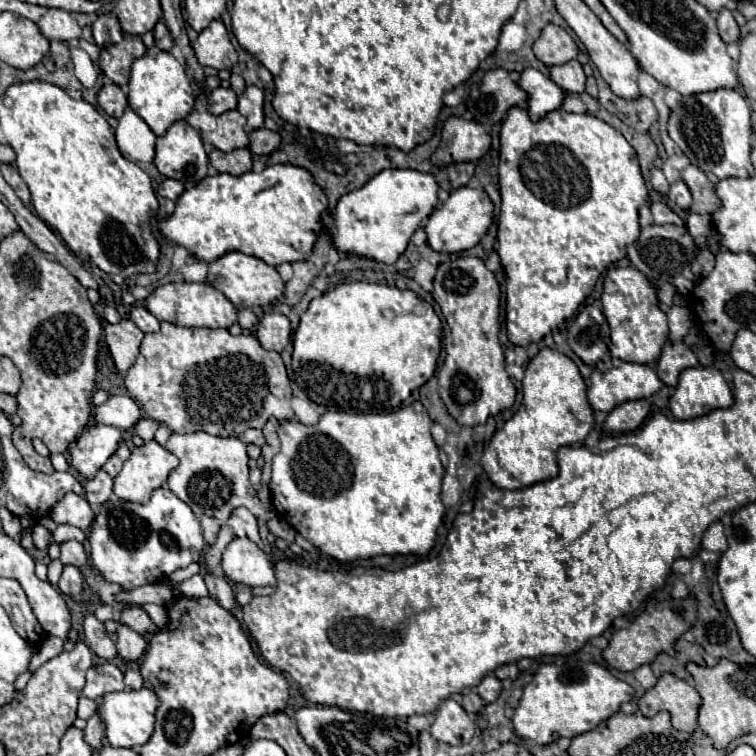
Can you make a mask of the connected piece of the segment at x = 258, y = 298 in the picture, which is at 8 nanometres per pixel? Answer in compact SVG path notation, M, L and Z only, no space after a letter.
M239 251L227 253L227 255L211 261L207 267L207 283L213 285L217 291L221 291L237 309L267 307L283 295L283 287L285 287L279 273L275 271L275 267L267 265L265 261L261 261L257 257L239 253Z

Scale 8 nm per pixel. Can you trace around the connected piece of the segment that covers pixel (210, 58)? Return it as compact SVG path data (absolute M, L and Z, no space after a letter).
M215 21L207 29L203 29L193 43L193 49L199 65L203 67L229 69L237 63L237 51L229 41L223 21Z

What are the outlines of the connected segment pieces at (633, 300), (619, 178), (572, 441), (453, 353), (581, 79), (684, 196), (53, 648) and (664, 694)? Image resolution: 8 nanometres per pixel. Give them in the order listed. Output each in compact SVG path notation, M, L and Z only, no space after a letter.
M611 267L605 275L601 305L611 329L612 357L631 363L651 363L661 355L669 337L667 315L657 307L657 293L641 271L635 267Z
M511 107L507 117L501 125L499 133L501 149L499 149L499 193L501 193L501 215L499 215L499 229L497 229L497 253L501 257L501 265L505 265L507 273L507 337L513 345L529 345L531 341L541 341L545 335L551 333L553 327L563 323L567 317L575 315L587 295L593 291L599 275L611 265L621 261L627 255L627 245L639 239L639 207L647 199L647 187L639 171L639 163L635 161L635 149L627 143L627 139L607 125L605 121L589 115L589 113L565 113L565 111L551 111L539 123L531 123L525 109Z
M543 347L525 367L525 377L522 381L523 401L518 411L505 423L501 431L497 431L487 445L481 467L489 475L489 479L499 489L523 489L557 475L557 449L561 445L577 445L581 443L587 433L593 429L593 409L587 403L585 383L577 369L577 365L563 353Z
M455 257L455 259L445 261L445 263L441 263L441 265L437 267L437 275L435 275L435 281L433 281L433 291L431 291L431 295L433 295L433 299L437 301L437 305L441 307L441 313L443 313L443 317L445 317L445 321L447 321L449 331L451 331L451 337L449 337L449 341L445 343L447 357L445 357L445 361L443 361L441 369L437 371L437 381L439 381L439 397L441 397L441 401L445 403L445 409L449 411L449 415L451 415L457 423L461 423L461 425L469 425L469 427L483 425L489 417L499 415L501 411L509 409L509 407L515 403L515 387L511 385L511 381L509 381L509 385L507 385L509 375L507 375L507 371L505 371L505 357L503 357L503 349L501 349L501 344L499 342L499 332L501 327L499 309L499 300L501 295L500 285L497 283L495 275L493 275L493 273L485 267L485 265L483 265L483 261L481 261L481 259L477 259L477 257Z
M577 59L563 63L563 65L555 65L549 71L551 71L551 79L567 93L583 93L585 91L585 73Z
M677 181L675 185L671 185L667 197L677 205L681 207L683 211L689 211L689 205L691 205L691 193L687 189L687 185L683 181Z
M47 637L47 641L41 645L39 653L33 655L31 663L29 663L29 671L37 671L47 659L59 655L63 651L63 641L59 637Z
M663 673L655 687L651 687L637 701L637 705L645 717L653 717L659 711L669 711L673 727L677 731L691 733L697 725L701 695L687 681L675 677L673 673Z

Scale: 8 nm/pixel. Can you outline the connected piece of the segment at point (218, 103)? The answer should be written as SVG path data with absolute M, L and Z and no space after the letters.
M217 87L215 91L211 91L207 95L207 111L211 115L221 115L221 113L231 111L235 107L237 107L237 95L233 93L233 89Z

